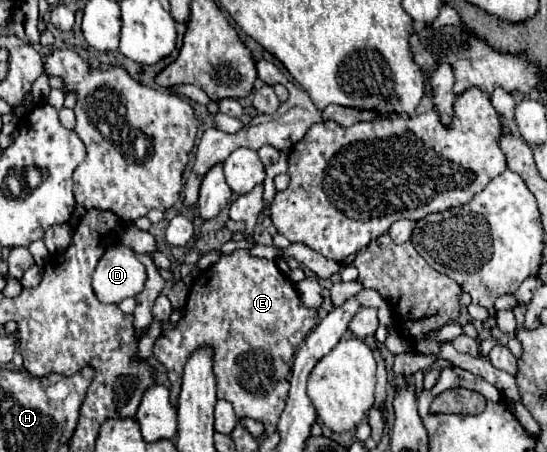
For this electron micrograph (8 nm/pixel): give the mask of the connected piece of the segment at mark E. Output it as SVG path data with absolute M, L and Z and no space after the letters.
M235 250L225 254L217 264L199 272L189 288L189 298L185 304L185 316L177 328L169 328L169 320L163 322L165 336L155 342L155 356L167 368L171 380L171 400L177 406L177 392L181 390L181 368L189 358L193 348L209 344L215 350L215 376L217 376L217 398L233 404L237 420L255 418L265 424L265 436L277 430L279 416L287 402L289 392L289 372L293 368L293 356L297 346L307 338L307 334L317 326L319 314L313 308L305 308L299 300L295 284L277 268L275 262L267 258L255 258L249 250Z

